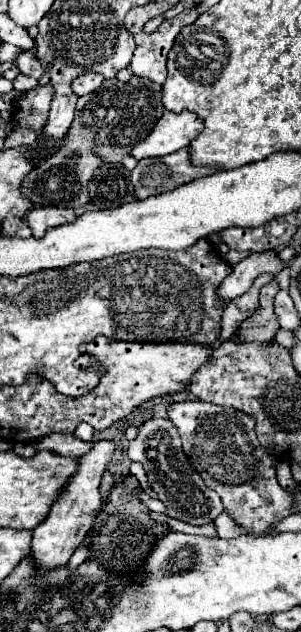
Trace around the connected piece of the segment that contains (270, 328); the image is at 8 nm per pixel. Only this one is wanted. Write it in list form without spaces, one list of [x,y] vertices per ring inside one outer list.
[[[275,281],[261,289],[261,307],[259,307],[259,311],[255,311],[255,315],[251,315],[241,325],[241,329],[237,331],[237,341],[243,341],[243,343],[253,343],[253,341],[269,343],[269,341],[273,341],[273,337],[279,329],[277,317],[273,313],[273,297],[277,291],[279,291],[279,285]]]

